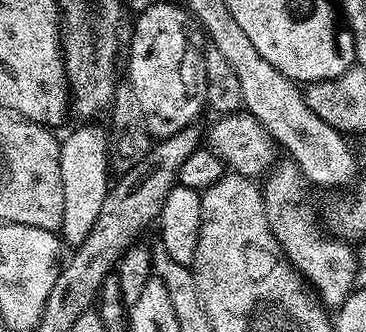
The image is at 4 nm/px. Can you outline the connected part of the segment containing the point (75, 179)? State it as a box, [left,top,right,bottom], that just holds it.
[59,122,110,247]

